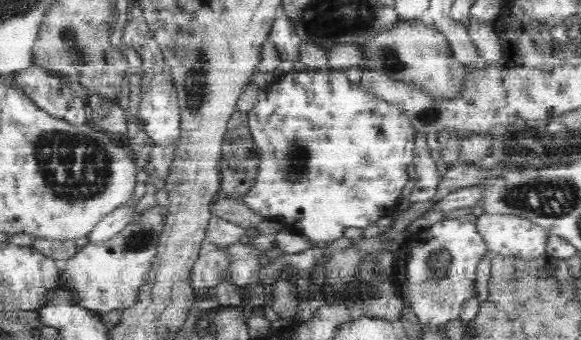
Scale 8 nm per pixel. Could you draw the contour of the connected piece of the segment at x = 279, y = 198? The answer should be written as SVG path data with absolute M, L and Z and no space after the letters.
M322 68L300 71L289 71L276 77L275 81L260 92L256 104L247 113L248 123L256 146L261 151L260 170L256 184L243 198L248 206L256 212L270 219L279 219L284 228L291 233L296 233L310 242L312 250L329 246L336 238L343 236L344 231L350 227L366 228L375 224L382 216L391 216L397 210L397 203L402 196L402 188L408 182L408 166L414 158L414 132L408 116L393 104L382 99L376 99L368 94L359 83L352 83L346 75L345 69Z

